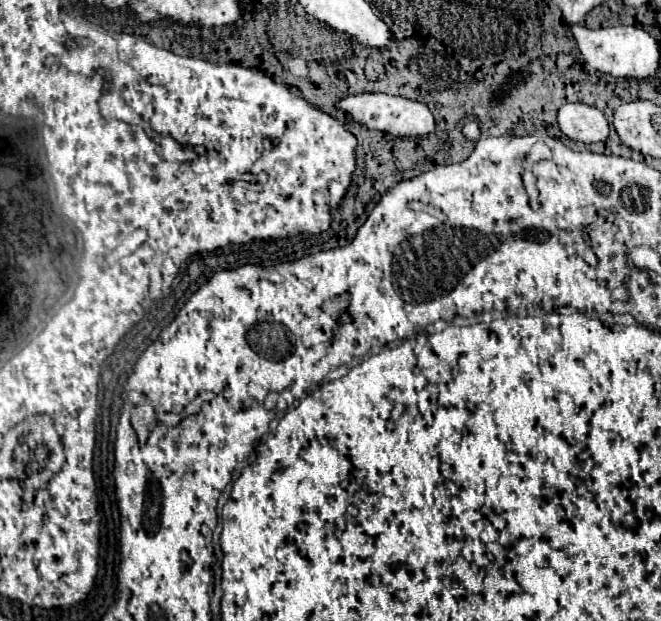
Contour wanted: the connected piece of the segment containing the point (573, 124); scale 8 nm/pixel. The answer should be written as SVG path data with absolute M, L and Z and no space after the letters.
M564 104L558 110L558 124L568 138L584 144L604 142L610 132L604 114L586 104Z

